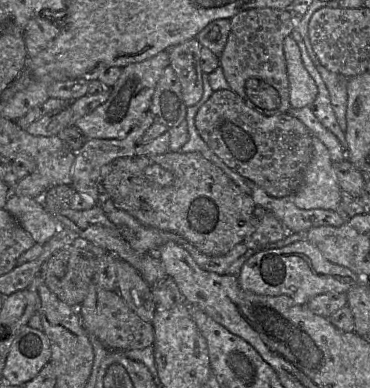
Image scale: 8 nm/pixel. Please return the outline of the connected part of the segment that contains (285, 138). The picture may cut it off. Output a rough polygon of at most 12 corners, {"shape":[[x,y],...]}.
{"shape":[[231,89],[195,116],[199,135],[269,195],[295,193],[313,134]]}

